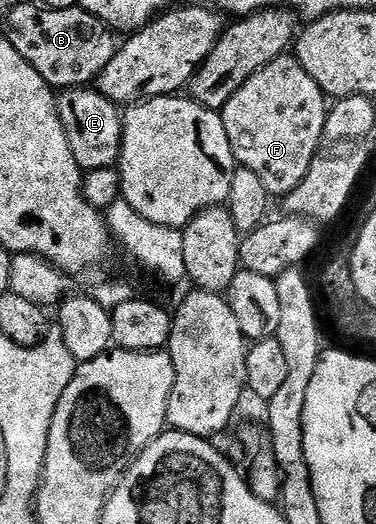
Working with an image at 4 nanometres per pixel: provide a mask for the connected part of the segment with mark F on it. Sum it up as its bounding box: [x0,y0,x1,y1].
[219,55,327,198]

